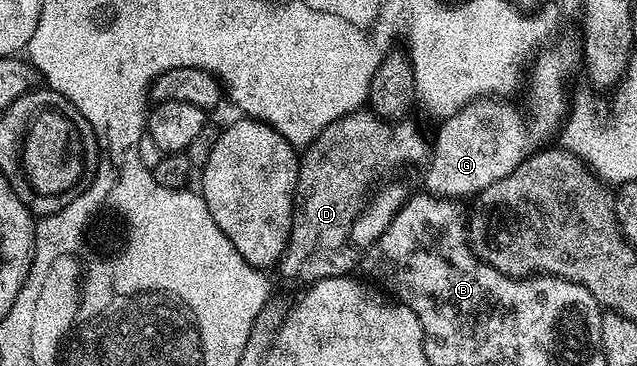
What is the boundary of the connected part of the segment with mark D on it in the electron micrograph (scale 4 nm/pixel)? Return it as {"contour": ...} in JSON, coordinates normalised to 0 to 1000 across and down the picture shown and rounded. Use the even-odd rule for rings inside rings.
{"contour":[[[554,303],[521,331],[473,415],[455,661],[440,710],[449,762],[476,762],[476,776],[485,779],[499,762],[548,754],[559,730],[559,686],[546,661],[549,626],[592,489],[630,445],[661,448],[670,432],[672,380],[656,361],[653,339],[617,336],[586,309],[568,311]]]}

